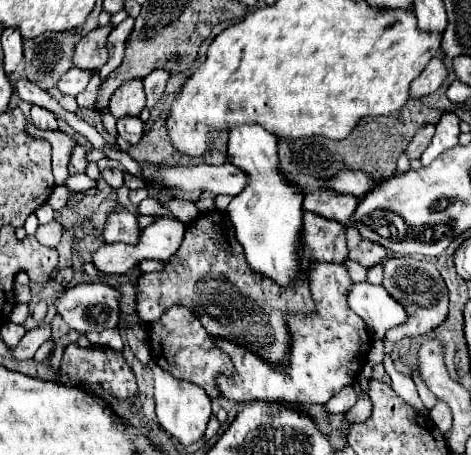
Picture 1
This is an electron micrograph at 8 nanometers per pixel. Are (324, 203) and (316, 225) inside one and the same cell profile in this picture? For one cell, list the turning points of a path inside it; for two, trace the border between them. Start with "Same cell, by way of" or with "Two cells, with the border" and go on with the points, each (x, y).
Two cells, with the border (304, 211), (314, 212), (319, 214), (319, 216), (323, 216), (323, 218), (327, 218), (327, 220), (335, 220), (335, 222), (346, 227)

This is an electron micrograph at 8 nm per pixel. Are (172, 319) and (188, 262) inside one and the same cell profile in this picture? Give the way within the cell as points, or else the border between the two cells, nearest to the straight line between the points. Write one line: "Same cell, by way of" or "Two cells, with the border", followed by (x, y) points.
Two cells, with the border (150, 325), (159, 320), (169, 308), (176, 305), (184, 306), (197, 316), (206, 333), (209, 333), (212, 337)

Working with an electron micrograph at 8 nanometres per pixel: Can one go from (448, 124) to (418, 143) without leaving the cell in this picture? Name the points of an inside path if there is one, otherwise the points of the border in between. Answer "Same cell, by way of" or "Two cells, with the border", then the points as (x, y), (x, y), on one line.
Two cells, with the border (421, 159), (423, 152), (431, 143), (432, 137), (436, 132), (436, 123)

